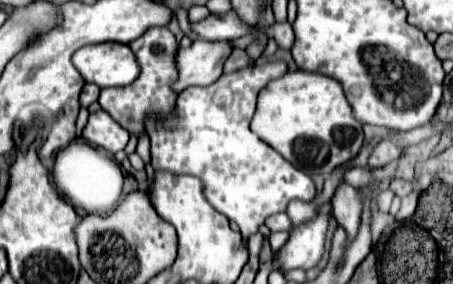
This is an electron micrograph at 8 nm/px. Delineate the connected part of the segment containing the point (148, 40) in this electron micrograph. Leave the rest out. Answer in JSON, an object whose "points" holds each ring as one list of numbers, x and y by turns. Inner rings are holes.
{"points":[[148,28,140,38,130,42,138,64,142,66,142,74,130,86,124,88,104,88,100,92,100,106,116,122,120,122,126,130,140,136,144,132,144,118,150,114,170,114,176,102,176,94,170,90,170,78,174,78,174,50,178,48,174,34,168,28]]}

